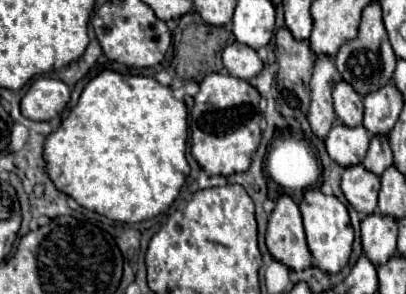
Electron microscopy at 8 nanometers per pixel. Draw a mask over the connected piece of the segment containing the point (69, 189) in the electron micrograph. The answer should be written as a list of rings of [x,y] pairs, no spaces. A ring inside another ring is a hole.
[[[105,69],[87,83],[69,117],[45,139],[49,177],[59,191],[73,197],[81,207],[113,221],[137,223],[151,219],[171,207],[191,171],[185,157],[187,115],[185,103],[175,99],[171,87],[161,85],[155,77],[125,75]]]

